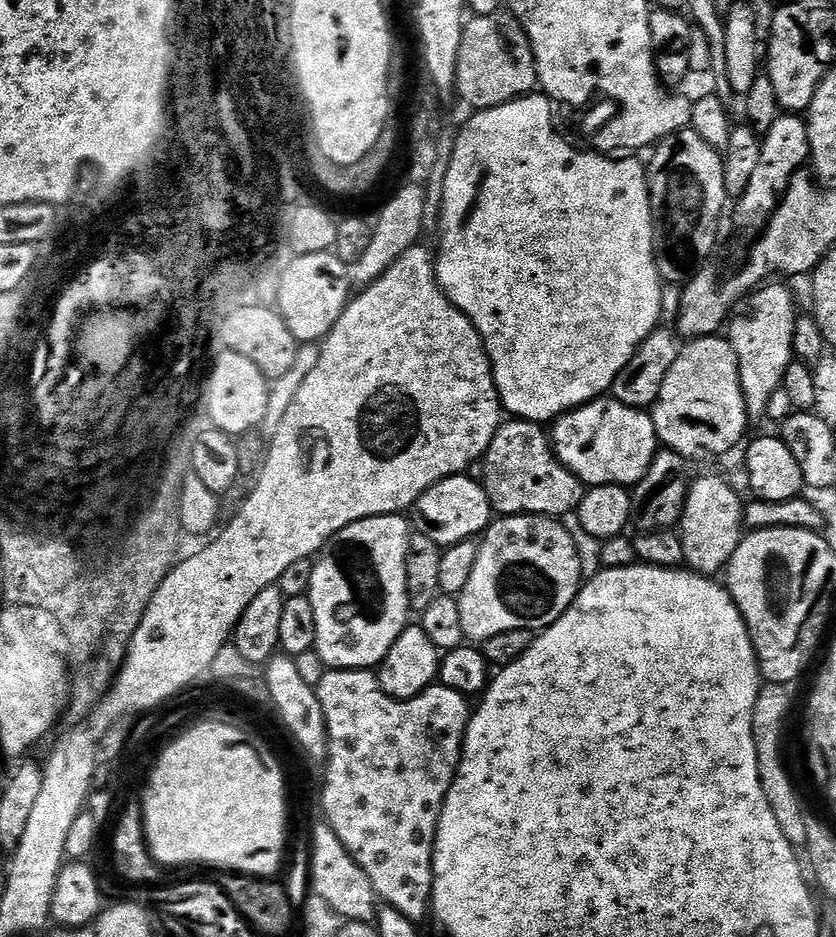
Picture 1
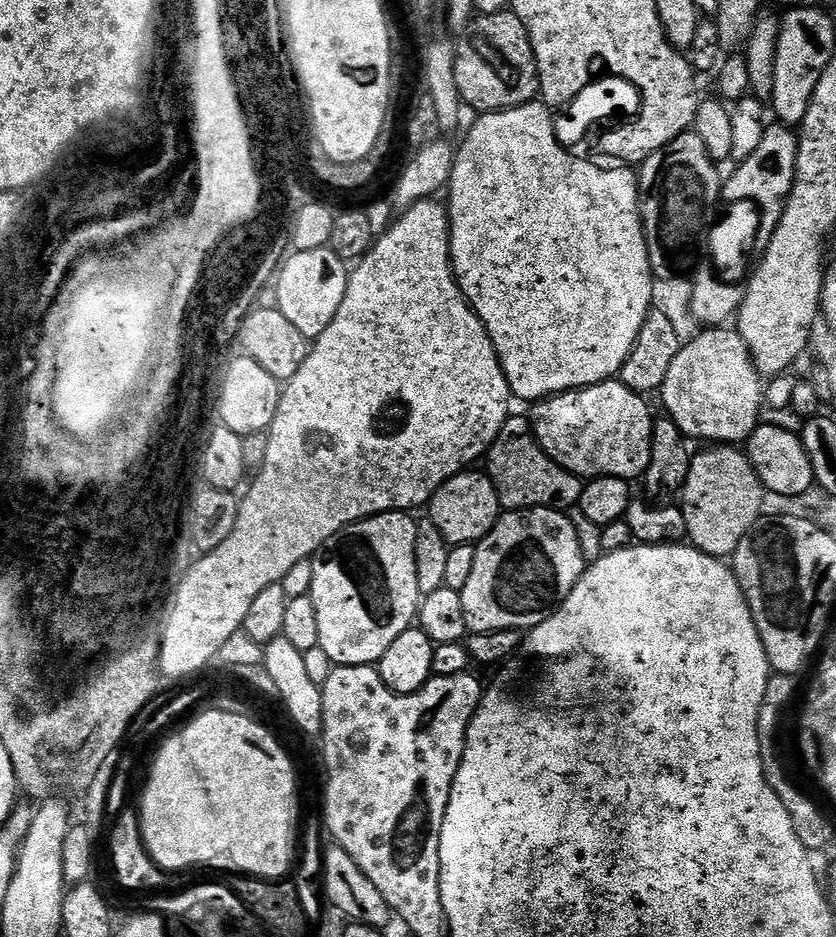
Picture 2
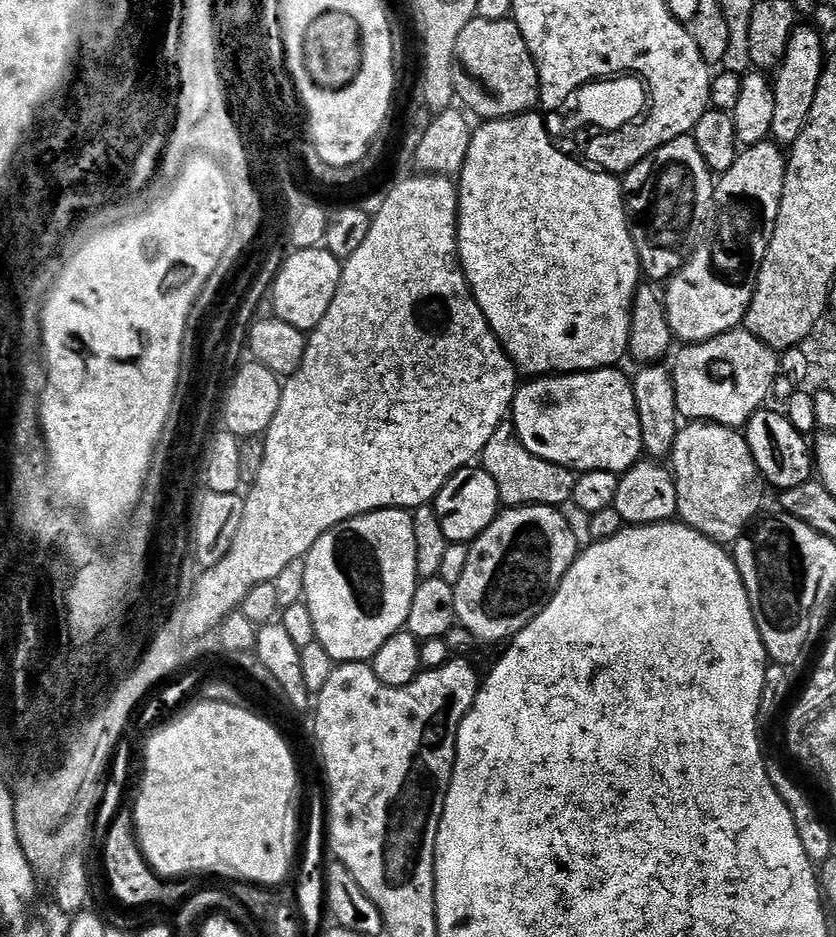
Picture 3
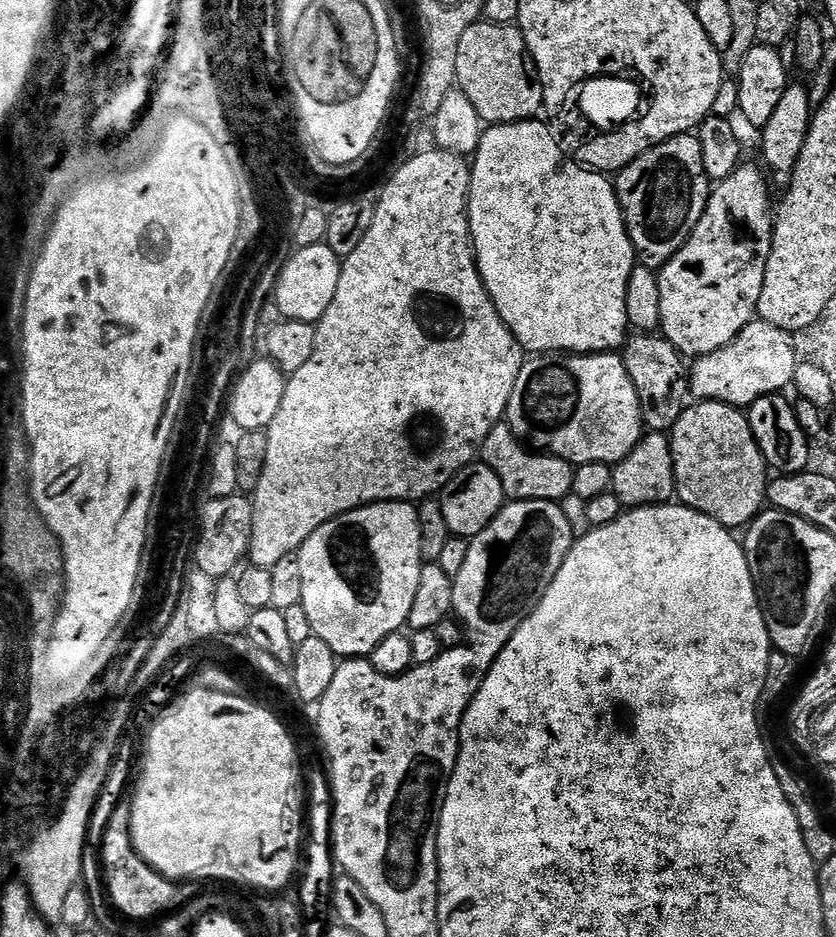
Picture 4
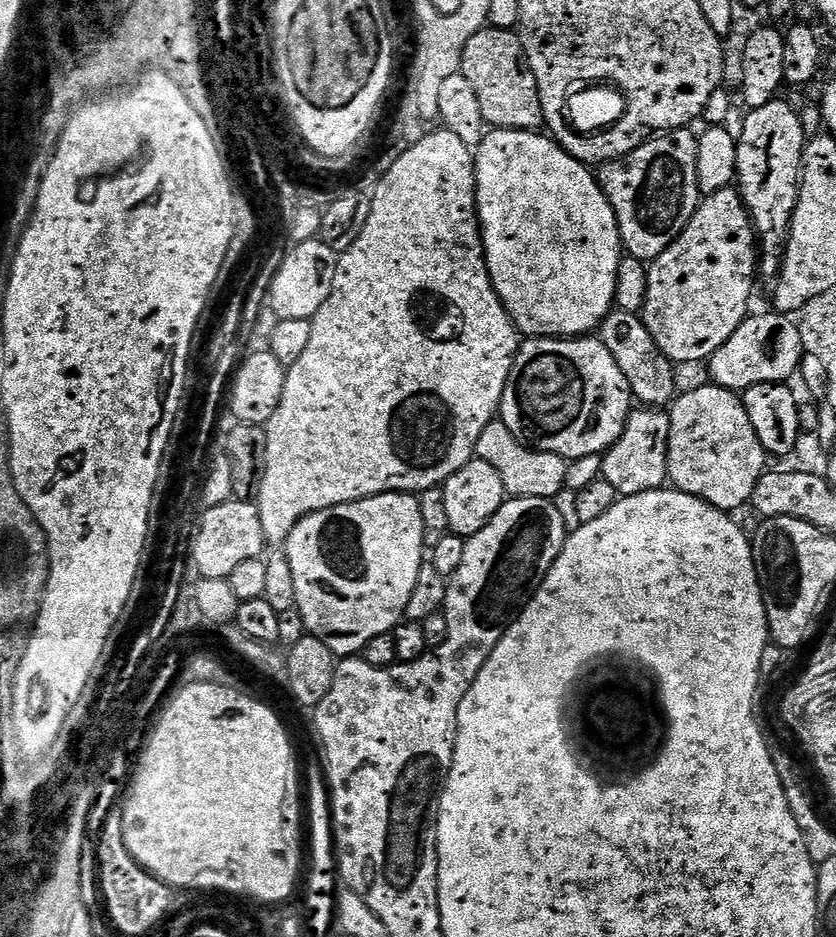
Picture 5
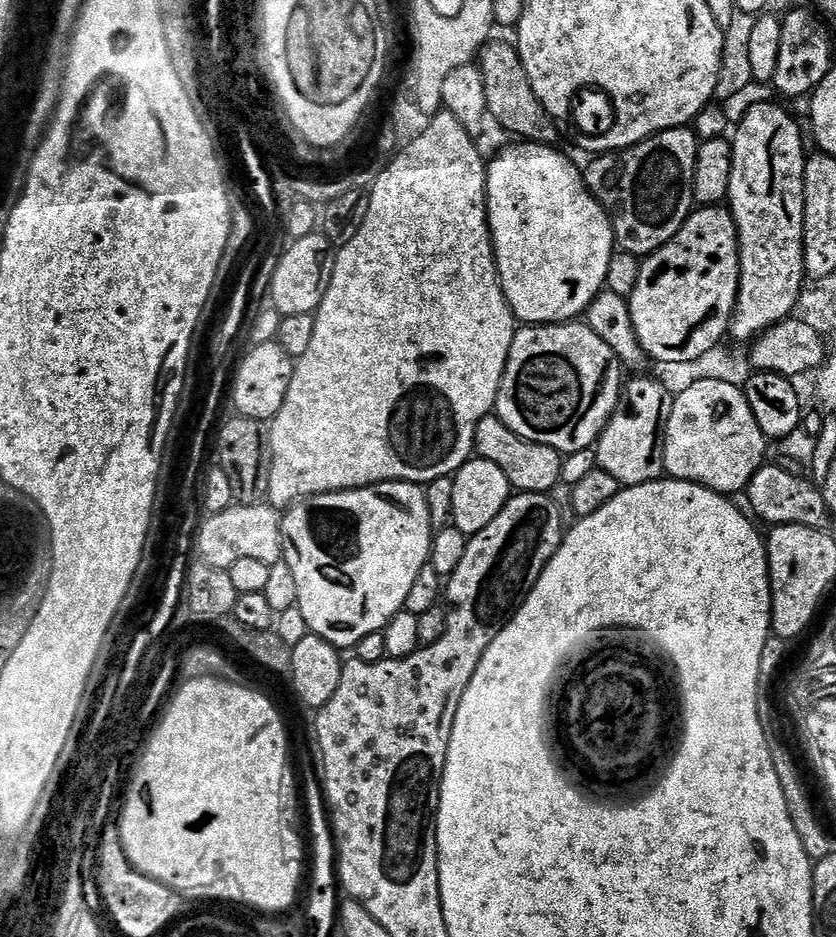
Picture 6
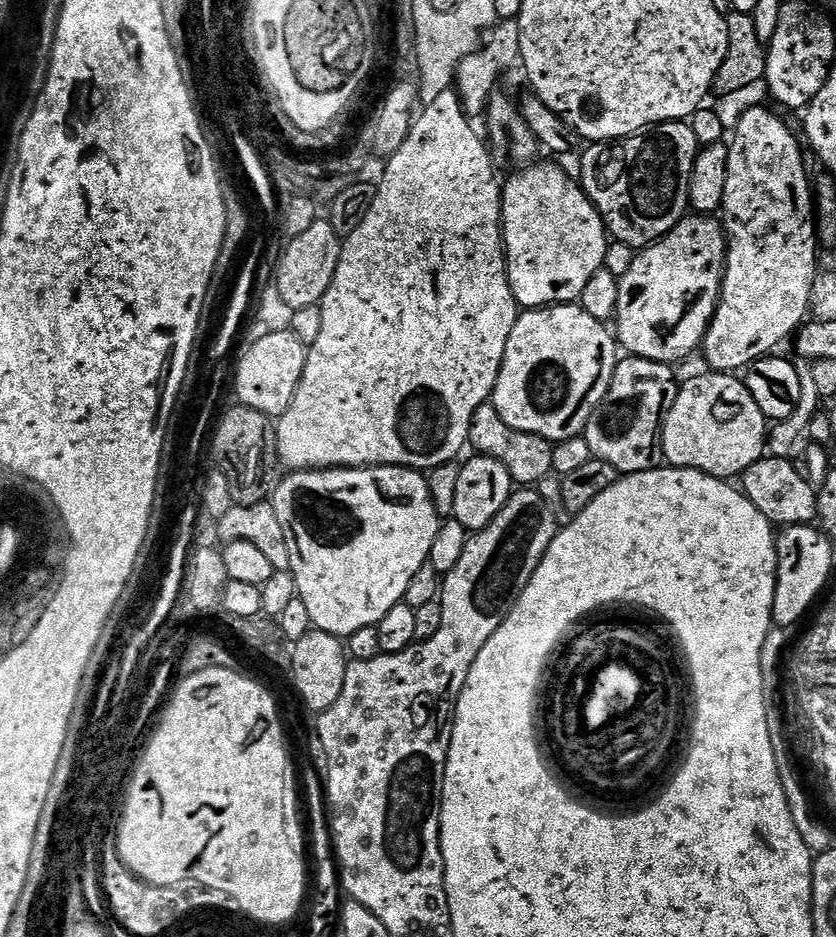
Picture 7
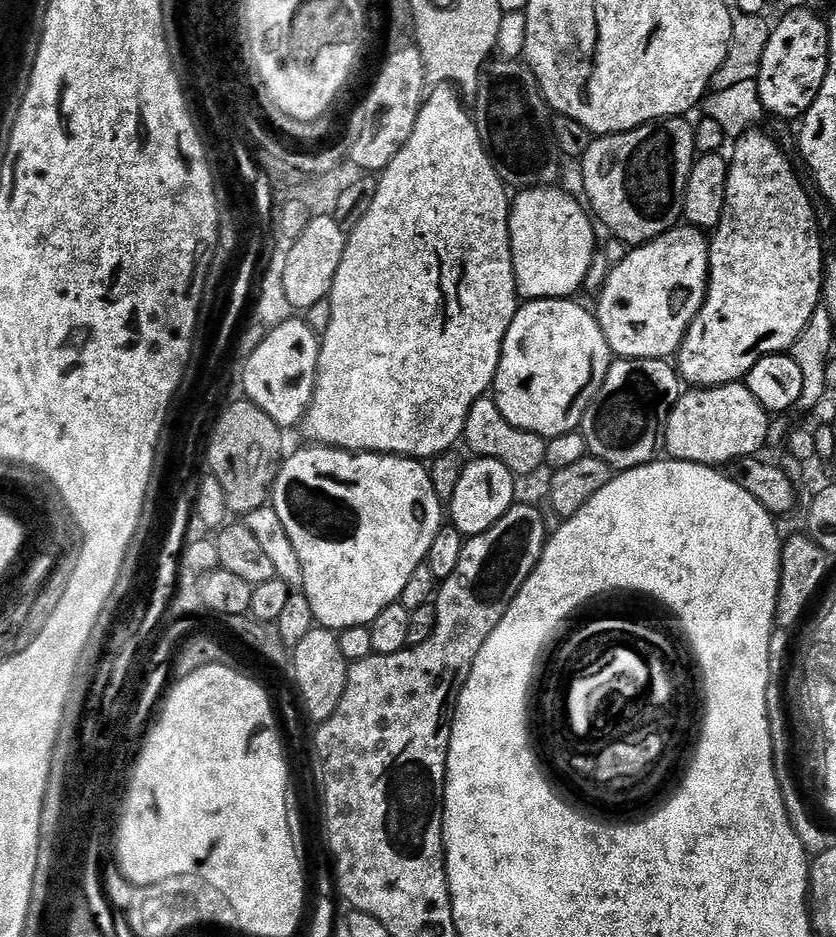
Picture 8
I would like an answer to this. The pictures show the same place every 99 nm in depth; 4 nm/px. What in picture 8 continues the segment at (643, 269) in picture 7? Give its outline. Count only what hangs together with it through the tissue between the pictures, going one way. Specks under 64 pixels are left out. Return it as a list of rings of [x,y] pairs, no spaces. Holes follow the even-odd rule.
[[[677,226],[649,244],[633,247],[621,261],[613,263],[604,287],[595,297],[594,307],[613,357],[626,360],[675,357],[708,293],[709,243],[701,229]]]

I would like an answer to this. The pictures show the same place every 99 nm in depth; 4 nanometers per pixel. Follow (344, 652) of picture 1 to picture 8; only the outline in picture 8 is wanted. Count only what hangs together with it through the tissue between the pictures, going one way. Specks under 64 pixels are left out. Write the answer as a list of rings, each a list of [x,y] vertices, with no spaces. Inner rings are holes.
[[[309,443],[308,448],[300,448],[292,457],[280,465],[276,474],[276,480],[272,483],[270,503],[274,510],[278,510],[278,519],[294,546],[294,554],[298,554],[298,562],[302,566],[302,578],[300,584],[308,605],[312,611],[312,619],[321,628],[330,628],[339,634],[346,628],[354,626],[371,626],[374,618],[386,610],[386,606],[397,603],[400,595],[408,588],[412,575],[421,571],[422,565],[430,554],[430,546],[434,546],[434,538],[438,538],[441,528],[446,524],[446,508],[434,491],[434,482],[430,478],[428,468],[419,460],[413,460],[411,456],[394,456],[387,452],[348,452],[344,448],[329,448],[322,444]]]

